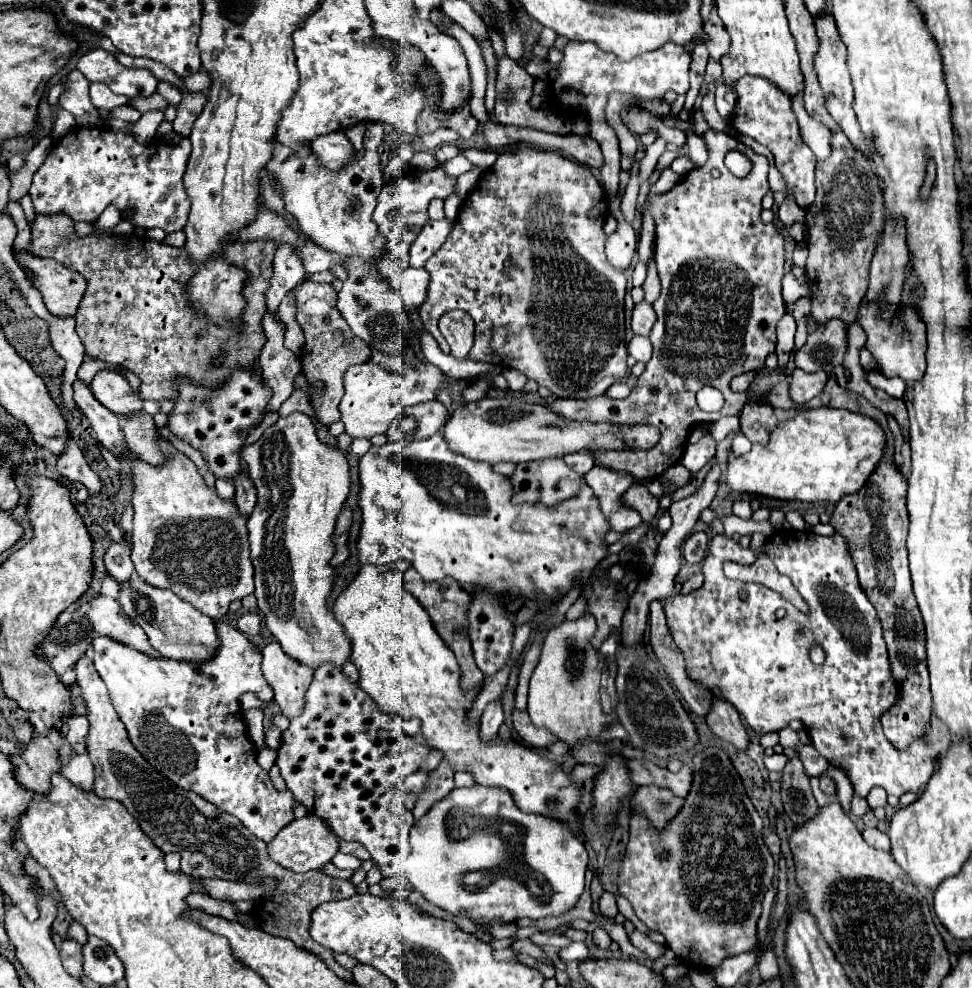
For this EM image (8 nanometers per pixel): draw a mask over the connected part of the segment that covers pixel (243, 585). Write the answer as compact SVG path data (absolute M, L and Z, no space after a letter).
M175 450L175 460L165 464L163 468L151 468L151 464L143 464L139 456L131 458L133 464L133 552L131 560L135 564L135 572L147 584L155 588L165 588L175 592L181 600L189 602L193 608L203 612L205 616L217 620L227 614L229 604L233 600L241 600L253 594L253 564L249 550L249 530L247 516L239 514L239 508L233 500L225 500L217 496L215 488L209 488L199 474L197 466L179 450Z

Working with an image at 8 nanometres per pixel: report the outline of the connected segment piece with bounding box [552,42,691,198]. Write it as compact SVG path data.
M569 42L563 50L565 58L559 64L557 80L552 90L562 112L576 113L577 116L589 116L589 136L593 136L603 150L603 166L599 182L609 198L615 197L619 190L619 140L613 128L605 122L605 104L609 92L627 92L643 98L657 98L673 90L675 94L685 94L689 90L689 64L691 56L683 46L665 44L653 52L641 54L635 60L623 62L611 52L599 50L591 42Z

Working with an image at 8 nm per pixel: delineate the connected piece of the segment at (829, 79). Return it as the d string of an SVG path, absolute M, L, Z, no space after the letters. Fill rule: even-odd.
M831 12L815 16L815 28L817 36L819 36L819 52L815 56L815 70L817 70L819 84L827 98L827 110L833 116L833 120L841 124L847 138L853 140L853 144L867 154L867 146L865 146L867 142L863 140L863 132L861 132L859 122L855 120L855 112L853 112L853 88L851 88L851 78L847 72L847 52L839 38L839 32L835 28L835 20L833 20Z

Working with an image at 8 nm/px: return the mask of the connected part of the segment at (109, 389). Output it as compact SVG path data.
M99 372L91 382L91 390L93 396L113 414L127 416L143 412L143 400L135 392L131 392L129 382L117 372Z

